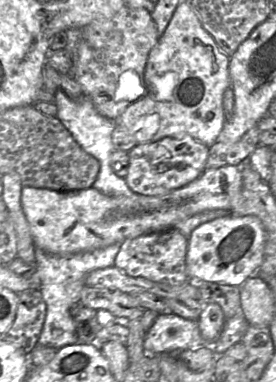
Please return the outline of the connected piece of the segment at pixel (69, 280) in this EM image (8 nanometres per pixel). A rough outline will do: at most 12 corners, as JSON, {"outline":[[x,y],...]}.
{"outline":[[120,243],[72,256],[35,246],[46,304],[37,345],[77,343],[69,309],[85,276],[112,267]]}

